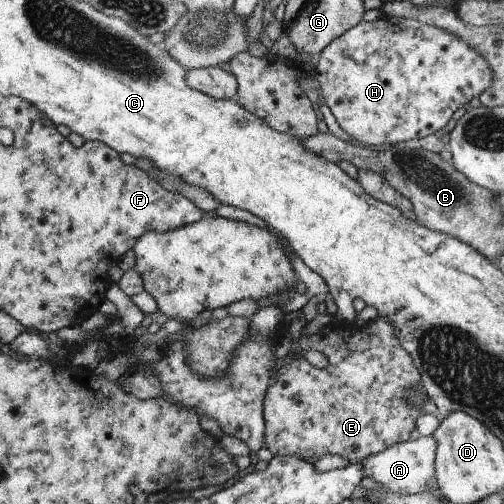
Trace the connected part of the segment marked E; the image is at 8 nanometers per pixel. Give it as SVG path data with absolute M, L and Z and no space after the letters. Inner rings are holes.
M333 318L327 322L325 328L321 328L319 332L315 332L315 334L307 334L307 336L301 334L299 340L297 340L297 349L305 350L305 348L313 348L313 350L321 352L327 360L327 366L324 368L316 368L303 360L303 358L297 358L297 360L288 362L287 364L284 364L282 368L278 369L275 374L274 382L266 387L265 396L262 400L262 417L264 420L263 446L271 452L272 456L296 455L297 458L301 458L301 460L312 462L316 461L319 457L333 455L347 458L350 462L358 461L366 456L381 452L394 444L405 442L407 438L409 438L411 431L414 430L415 420L417 420L417 416L419 416L419 409L431 410L431 407L426 406L426 402L423 398L425 393L419 385L419 371L413 366L411 357L405 352L405 350L403 350L400 342L397 342L391 324L385 322L385 320L381 320L381 318L374 318L368 323L360 323L357 327L351 328L346 327L346 322L342 325L333 324L331 323L332 321ZM407 390L410 390L410 394L415 396L414 400L409 396L403 396Z

